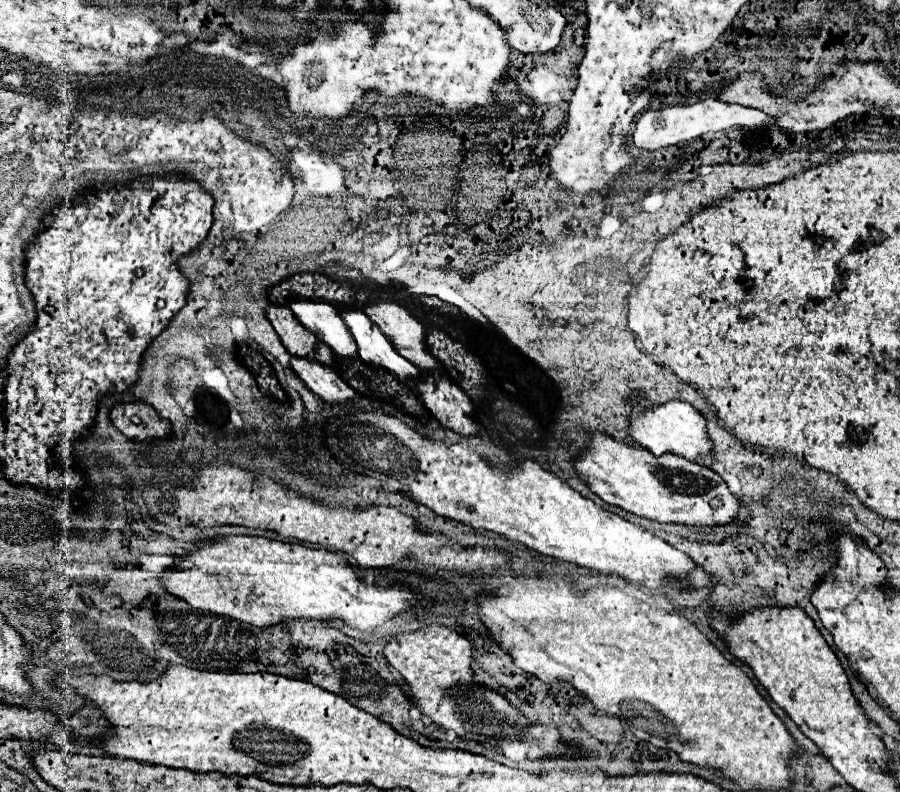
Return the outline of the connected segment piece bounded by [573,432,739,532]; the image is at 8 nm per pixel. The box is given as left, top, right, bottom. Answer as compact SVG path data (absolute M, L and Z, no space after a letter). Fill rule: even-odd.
M603 432L589 434L589 444L585 452L573 460L573 466L577 476L603 502L655 522L687 524L697 530L711 532L715 526L735 520L735 512L739 512L737 496L729 492L727 484L711 468L673 454L653 456L639 444L613 440ZM713 498L719 498L723 506L713 510L709 506Z

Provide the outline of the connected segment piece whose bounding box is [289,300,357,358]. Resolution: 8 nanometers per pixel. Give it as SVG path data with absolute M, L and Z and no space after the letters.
M295 300L289 304L289 308L297 316L297 320L309 332L313 332L325 344L329 344L329 348L333 348L335 354L347 358L357 356L357 346L353 346L349 330L345 328L343 320L337 316L337 310L329 302Z

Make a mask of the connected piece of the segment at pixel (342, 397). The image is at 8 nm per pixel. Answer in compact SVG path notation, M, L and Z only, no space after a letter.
M291 356L289 366L307 384L307 388L317 396L321 396L325 402L337 404L355 398L353 388L347 386L331 366L299 356Z

